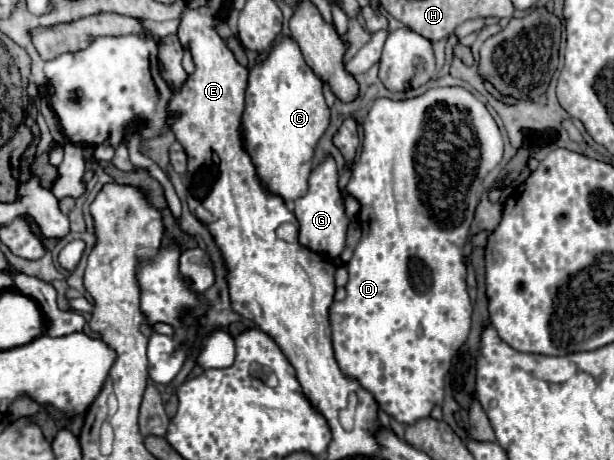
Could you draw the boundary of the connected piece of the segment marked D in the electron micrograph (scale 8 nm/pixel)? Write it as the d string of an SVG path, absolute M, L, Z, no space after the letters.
M434 87L428 89L424 95L406 99L406 101L392 101L392 99L376 99L372 109L368 111L368 117L364 121L364 147L360 153L360 159L354 163L352 177L348 187L344 189L344 195L352 195L360 201L362 209L358 213L358 223L362 227L362 239L356 247L352 259L346 263L348 269L348 283L346 283L346 299L334 301L330 305L330 327L332 327L332 345L336 353L336 361L344 375L354 377L360 381L364 389L368 389L374 399L380 403L380 407L392 415L400 423L414 423L422 417L428 417L434 405L442 405L444 397L444 375L450 369L450 361L456 355L456 351L464 345L470 333L470 315L472 315L472 303L466 291L466 265L462 261L462 249L468 239L468 229L474 219L474 209L478 205L478 195L482 193L484 177L488 171L492 171L500 159L502 159L502 135L488 113L488 109L468 91L460 87Z

